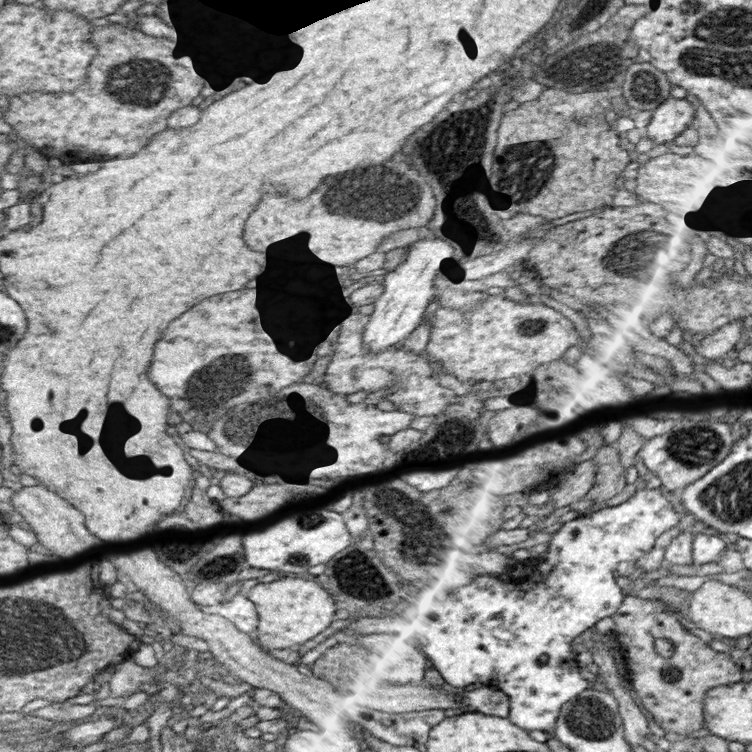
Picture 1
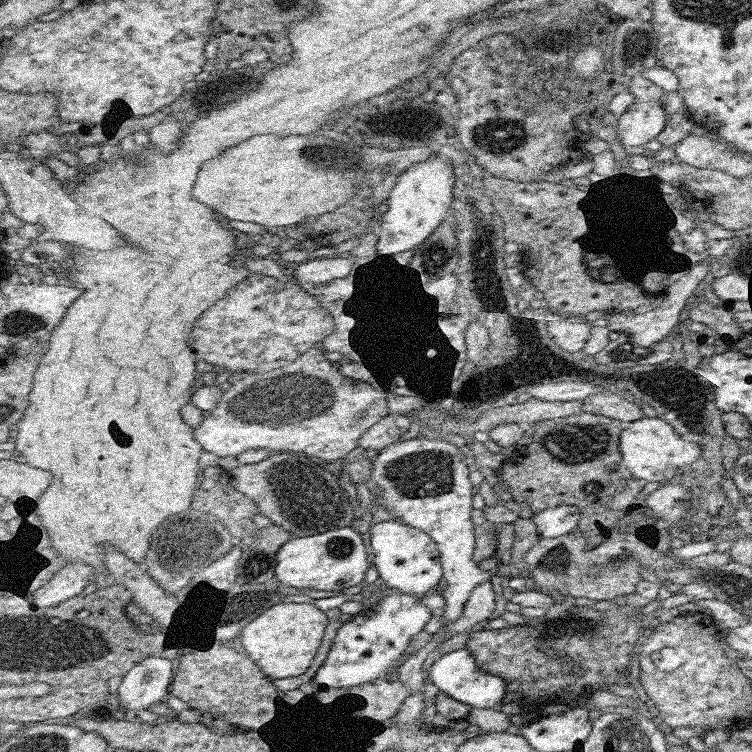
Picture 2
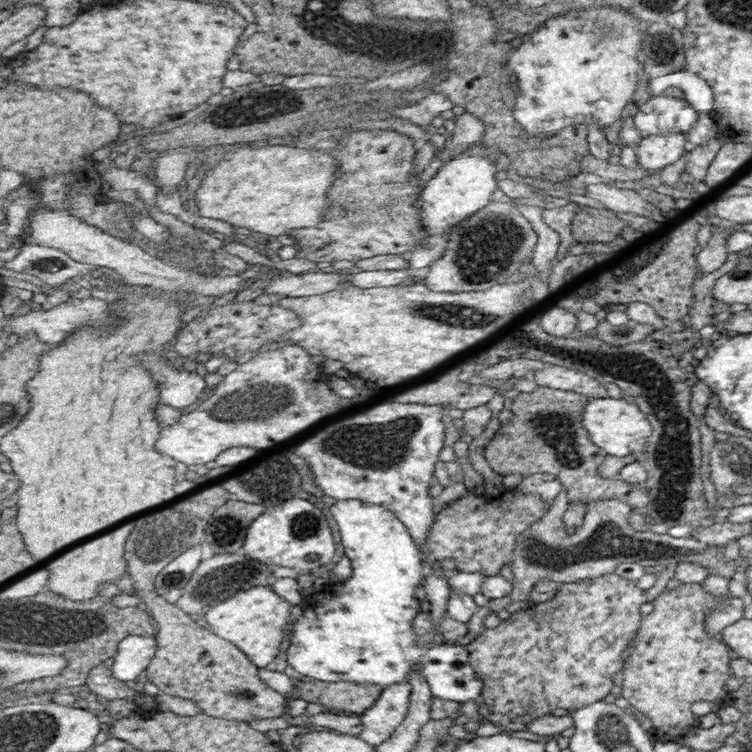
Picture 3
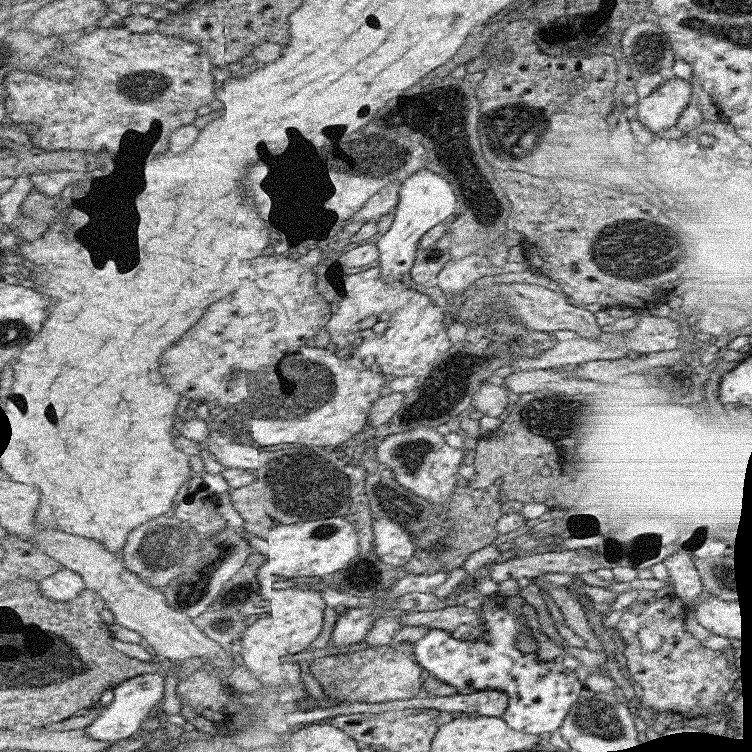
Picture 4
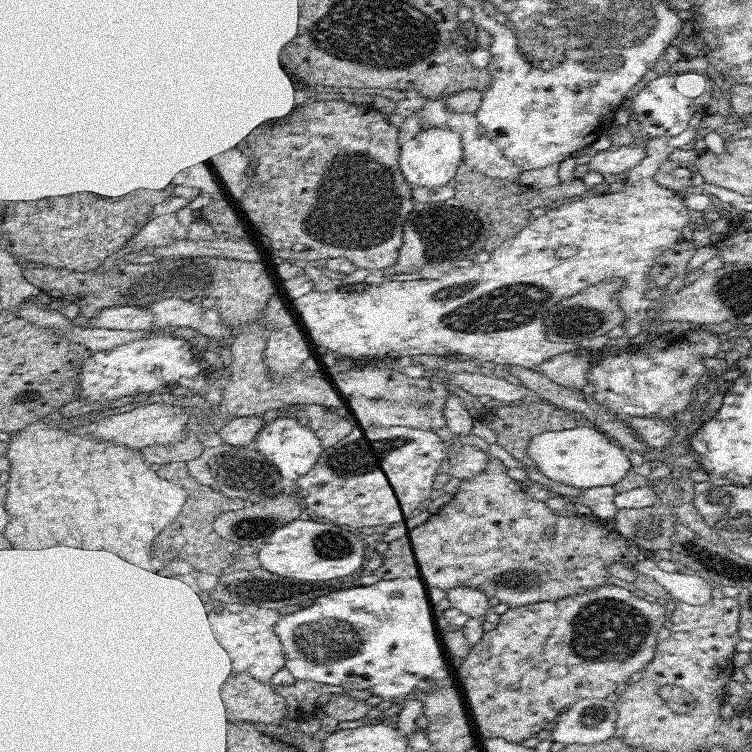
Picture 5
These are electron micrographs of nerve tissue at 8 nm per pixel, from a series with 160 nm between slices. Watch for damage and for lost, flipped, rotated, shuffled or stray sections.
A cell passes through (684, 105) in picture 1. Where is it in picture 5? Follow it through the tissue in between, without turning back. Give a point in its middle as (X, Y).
(613, 162)

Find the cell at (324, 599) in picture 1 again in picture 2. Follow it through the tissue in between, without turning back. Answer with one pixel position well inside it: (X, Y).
(285, 640)

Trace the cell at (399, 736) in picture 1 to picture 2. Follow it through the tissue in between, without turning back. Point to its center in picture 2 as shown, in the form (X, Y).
(435, 745)

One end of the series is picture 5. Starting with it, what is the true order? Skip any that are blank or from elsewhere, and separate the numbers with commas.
5, 3, 2, 4, 1

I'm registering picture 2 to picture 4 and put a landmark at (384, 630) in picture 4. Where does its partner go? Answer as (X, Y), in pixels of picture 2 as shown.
(397, 648)

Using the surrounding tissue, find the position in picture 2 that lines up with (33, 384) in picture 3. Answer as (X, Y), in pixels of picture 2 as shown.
(43, 374)

